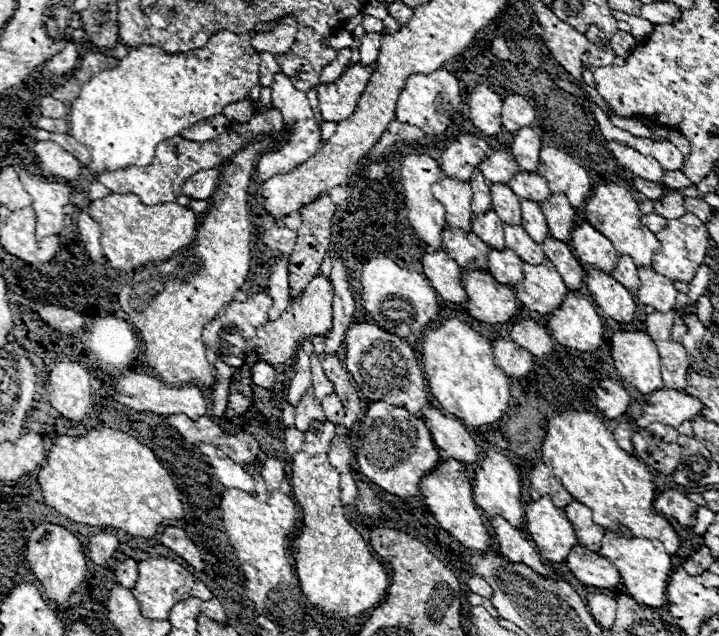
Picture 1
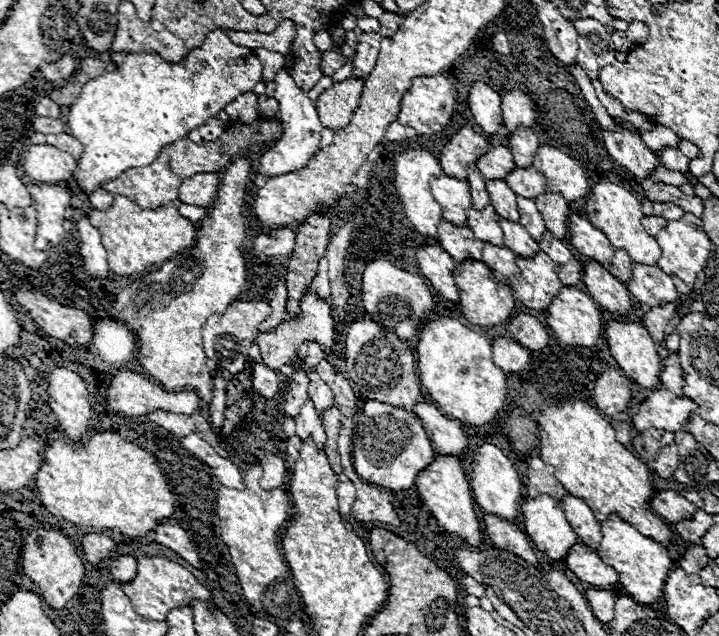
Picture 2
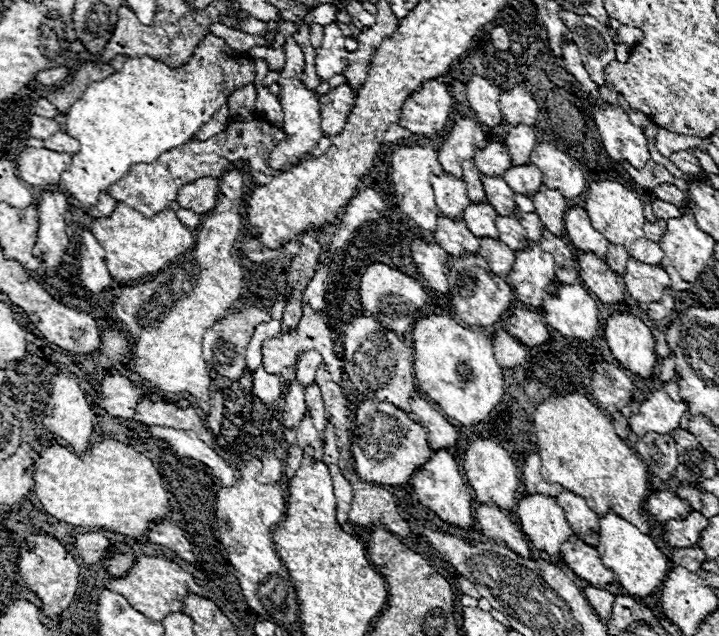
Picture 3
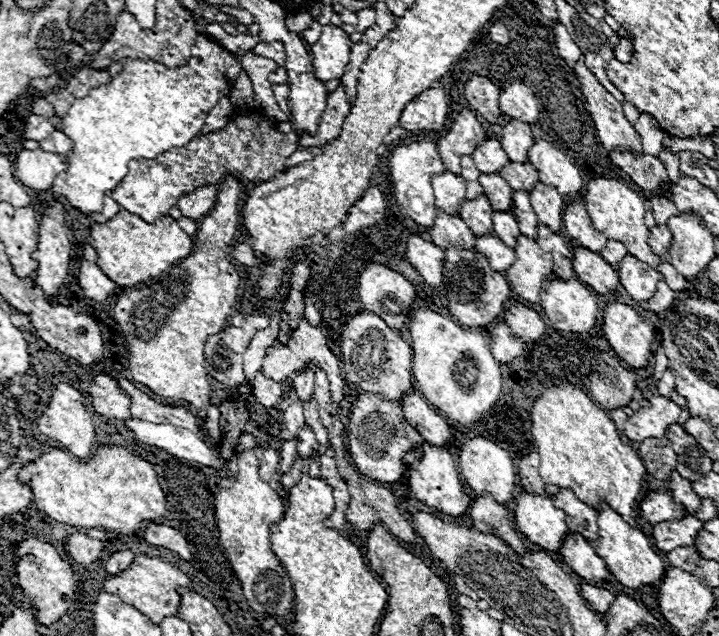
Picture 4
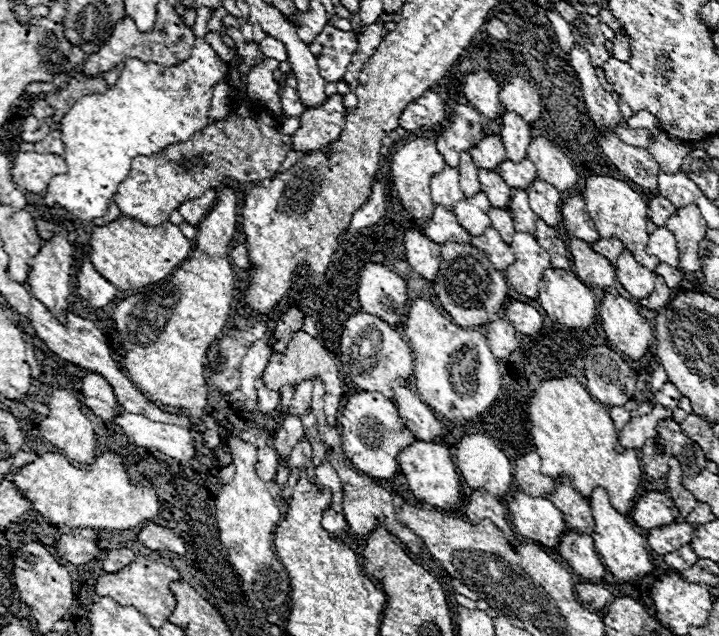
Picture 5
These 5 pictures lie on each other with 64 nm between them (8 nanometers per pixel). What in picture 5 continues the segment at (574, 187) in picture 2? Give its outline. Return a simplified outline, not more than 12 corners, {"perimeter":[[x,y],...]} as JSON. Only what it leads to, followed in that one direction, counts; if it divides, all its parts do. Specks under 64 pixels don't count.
{"perimeter":[[544,136],[530,140],[528,160],[536,176],[560,192],[572,190],[578,174]]}

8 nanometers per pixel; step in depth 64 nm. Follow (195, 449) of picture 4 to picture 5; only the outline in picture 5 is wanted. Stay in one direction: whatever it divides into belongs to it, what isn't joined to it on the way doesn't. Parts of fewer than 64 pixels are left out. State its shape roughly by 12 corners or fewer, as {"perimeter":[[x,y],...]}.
{"perimeter":[[122,412],[112,424],[142,448],[194,456],[188,430]]}

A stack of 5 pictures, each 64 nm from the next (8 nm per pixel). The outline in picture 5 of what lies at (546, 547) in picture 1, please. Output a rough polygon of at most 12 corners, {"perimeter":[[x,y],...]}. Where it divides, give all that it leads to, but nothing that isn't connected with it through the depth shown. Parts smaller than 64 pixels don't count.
{"perimeter":[[516,492],[510,522],[522,538],[556,546],[568,530],[542,496]]}

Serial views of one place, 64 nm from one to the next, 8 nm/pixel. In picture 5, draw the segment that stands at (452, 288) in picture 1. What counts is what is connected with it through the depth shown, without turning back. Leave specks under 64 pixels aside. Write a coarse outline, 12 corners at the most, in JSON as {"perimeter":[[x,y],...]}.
{"perimeter":[[418,230],[404,234],[406,262],[426,280],[440,268],[440,246]]}

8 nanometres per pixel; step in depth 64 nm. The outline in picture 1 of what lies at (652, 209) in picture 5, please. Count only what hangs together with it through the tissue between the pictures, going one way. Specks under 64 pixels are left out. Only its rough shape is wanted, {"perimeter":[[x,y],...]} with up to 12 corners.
{"perimeter":[[678,190],[656,202],[654,212],[666,220],[686,214]]}

